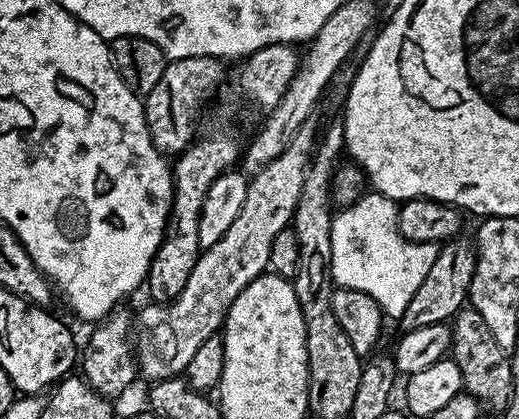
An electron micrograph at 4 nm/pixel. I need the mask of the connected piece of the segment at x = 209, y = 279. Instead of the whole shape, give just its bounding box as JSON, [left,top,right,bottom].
[132,122,316,382]

